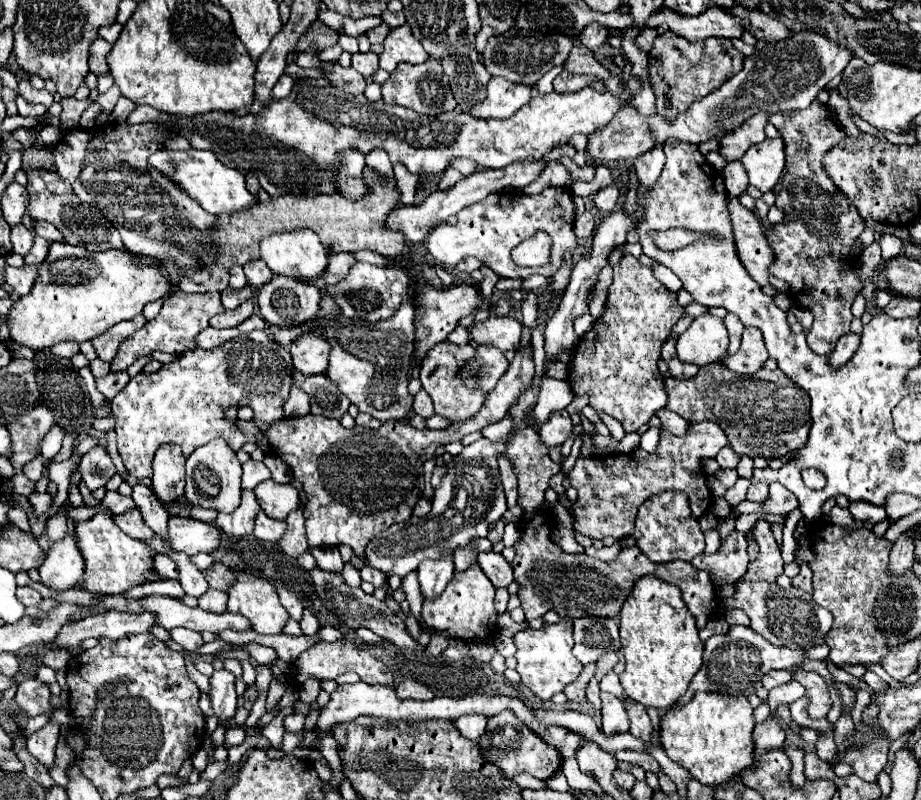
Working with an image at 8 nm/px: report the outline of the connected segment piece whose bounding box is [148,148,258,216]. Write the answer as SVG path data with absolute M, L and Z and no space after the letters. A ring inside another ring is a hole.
M190 148L184 152L158 150L156 154L150 156L148 164L152 168L158 168L162 174L168 174L170 180L174 180L180 188L184 188L190 198L196 198L208 214L214 214L214 216L232 214L232 212L246 210L258 202L258 198L248 192L246 182L244 182L244 174L234 170L234 168L224 166L208 150L196 150L196 148Z

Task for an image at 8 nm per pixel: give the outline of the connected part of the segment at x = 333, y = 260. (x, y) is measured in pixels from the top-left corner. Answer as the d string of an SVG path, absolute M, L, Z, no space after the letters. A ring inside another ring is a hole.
M334 254L334 256L330 256L328 272L320 280L312 280L312 284L316 284L318 288L326 288L334 282L340 282L354 264L356 264L356 258L352 254Z

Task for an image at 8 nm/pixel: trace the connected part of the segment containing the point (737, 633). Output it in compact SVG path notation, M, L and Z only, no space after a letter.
M730 626L730 632L724 636L712 636L704 642L704 664L692 678L688 692L676 702L686 704L692 700L694 692L724 692L732 696L750 696L758 688L762 688L762 676L770 670L794 670L808 660L804 650L790 650L786 646L772 646L764 638L760 638L748 626Z

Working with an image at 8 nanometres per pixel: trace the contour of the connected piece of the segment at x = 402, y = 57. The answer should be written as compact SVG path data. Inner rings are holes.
M408 24L392 28L382 46L384 52L380 54L380 68L386 72L394 72L400 62L420 64L428 60L428 54L424 52L422 44L412 36Z

